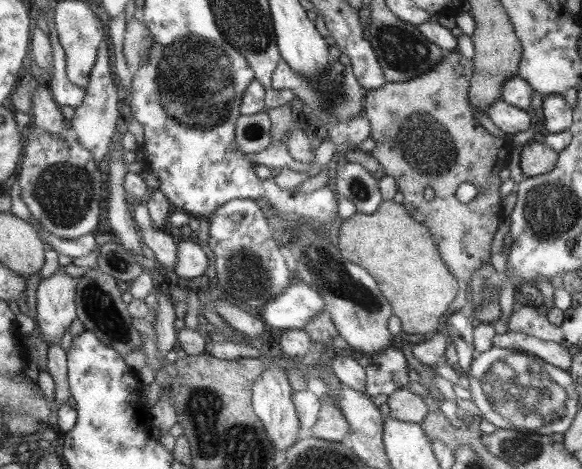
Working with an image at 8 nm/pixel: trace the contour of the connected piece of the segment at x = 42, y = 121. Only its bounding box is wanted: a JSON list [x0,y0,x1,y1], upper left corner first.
[32,84,65,134]

